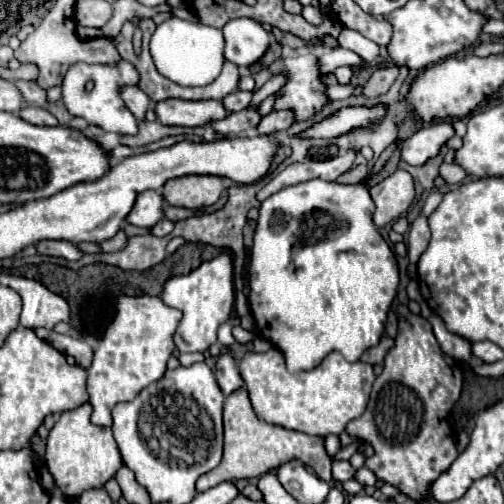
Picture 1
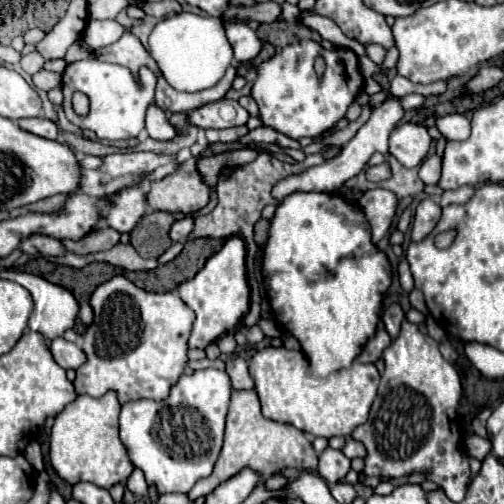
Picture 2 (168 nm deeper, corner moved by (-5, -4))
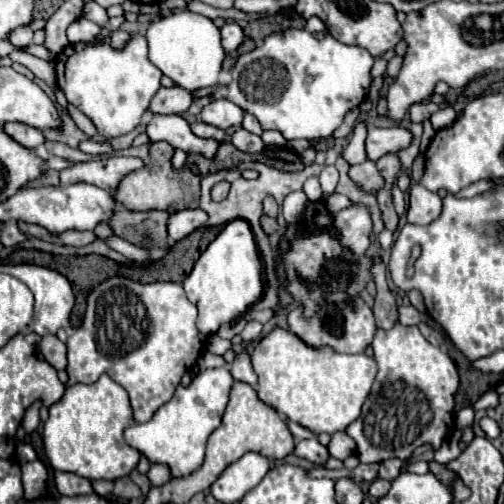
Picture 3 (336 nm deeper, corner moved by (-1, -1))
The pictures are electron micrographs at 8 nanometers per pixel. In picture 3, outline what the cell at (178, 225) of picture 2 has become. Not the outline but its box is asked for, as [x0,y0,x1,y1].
[168,209,208,241]

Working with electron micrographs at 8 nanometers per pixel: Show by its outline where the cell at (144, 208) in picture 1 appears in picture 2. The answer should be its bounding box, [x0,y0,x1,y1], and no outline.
[104,188,146,232]

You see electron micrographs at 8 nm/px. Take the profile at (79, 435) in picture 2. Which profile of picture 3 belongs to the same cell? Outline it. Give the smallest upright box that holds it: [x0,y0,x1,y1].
[44,375,140,481]

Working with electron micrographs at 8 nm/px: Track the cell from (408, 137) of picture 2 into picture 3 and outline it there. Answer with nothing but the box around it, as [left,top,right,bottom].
[366,127,412,161]

